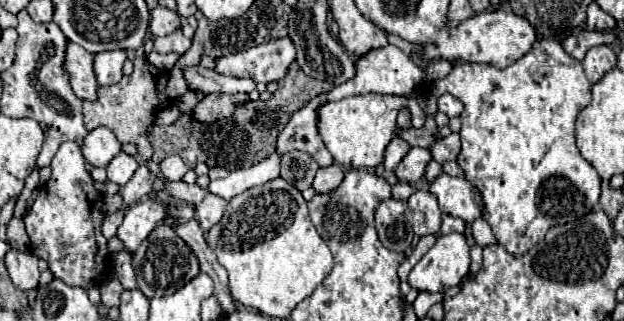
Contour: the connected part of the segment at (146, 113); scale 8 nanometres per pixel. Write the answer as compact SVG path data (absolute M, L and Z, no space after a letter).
M137 57L135 71L129 77L122 77L117 85L99 87L97 101L83 101L85 129L91 131L103 125L115 133L119 143L135 143L139 155L145 160L150 160L153 149L147 141L147 129L153 125L155 113L169 105L165 99L165 85L165 77L145 57Z

